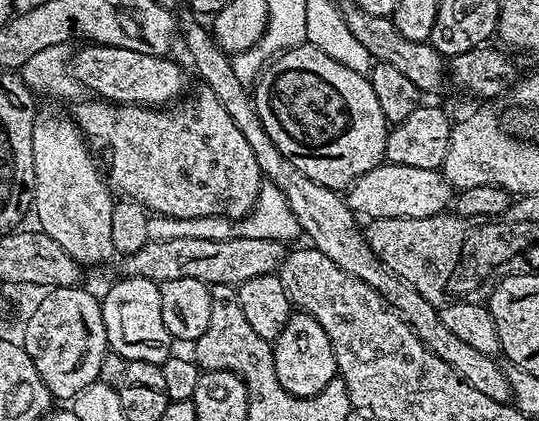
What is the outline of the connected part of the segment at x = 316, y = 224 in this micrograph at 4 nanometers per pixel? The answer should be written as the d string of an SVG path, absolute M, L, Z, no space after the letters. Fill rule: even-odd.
M207 27L192 28L192 32L182 36L182 43L188 47L188 52L192 55L193 62L196 63L197 74L204 79L201 80L203 87L214 90L218 102L222 102L223 109L230 114L230 118L234 118L238 130L242 130L242 134L246 137L246 142L250 142L250 150L254 150L254 158L258 158L261 177L267 183L278 186L278 190L286 198L290 210L294 210L294 218L298 222L301 233L312 239L309 240L311 247L322 250L322 254L326 254L326 258L330 258L330 262L334 262L334 266L346 270L346 274L366 282L366 286L370 286L376 291L388 303L389 308L395 310L410 325L414 334L418 334L420 341L434 354L438 354L438 358L442 358L442 362L446 362L459 374L460 379L465 380L470 386L474 386L474 390L482 390L482 394L486 394L486 398L494 398L494 402L509 403L513 399L513 395L507 371L503 367L500 369L495 364L497 361L493 357L486 355L482 350L474 350L474 346L470 346L470 342L462 342L462 338L458 338L451 330L446 330L446 326L442 326L442 318L437 305L426 302L426 298L422 298L422 294L418 294L404 280L398 279L380 261L370 250L361 225L356 225L357 214L348 207L347 199L337 189L322 186L318 182L314 182L314 178L306 178L306 174L302 174L298 170L298 166L290 163L272 145L270 134L266 134L266 130L262 126L262 118L258 118L258 110L252 104L249 91L245 85L238 82L238 74L234 74L232 56L217 44L211 31Z

